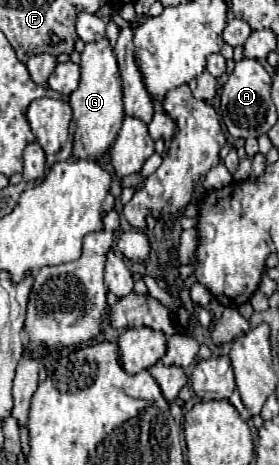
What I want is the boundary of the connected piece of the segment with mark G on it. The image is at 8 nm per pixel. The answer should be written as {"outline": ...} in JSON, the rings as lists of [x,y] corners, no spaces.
{"outline":[[[108,39],[86,43],[80,53],[80,85],[70,95],[70,105],[74,111],[74,121],[78,125],[74,135],[74,157],[100,159],[112,145],[124,117],[122,107],[122,79],[116,61],[116,53]]]}

